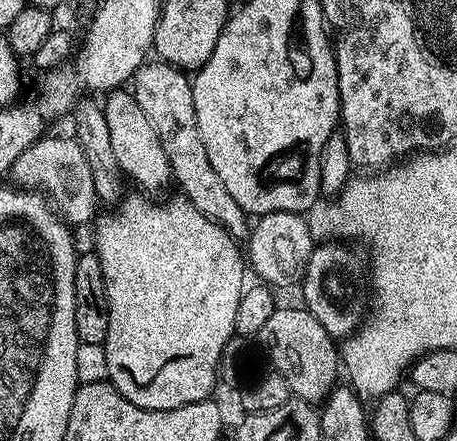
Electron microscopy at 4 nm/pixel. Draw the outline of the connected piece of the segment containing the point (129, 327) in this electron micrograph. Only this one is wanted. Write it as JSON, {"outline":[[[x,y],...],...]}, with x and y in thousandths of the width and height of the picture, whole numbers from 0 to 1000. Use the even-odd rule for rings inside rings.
{"outline":[[[278,438],[254,472],[232,481],[232,488],[225,483],[204,506],[208,512],[201,567],[214,578],[219,608],[228,608],[228,653],[236,680],[236,762],[228,778],[236,807],[234,859],[282,912],[317,930],[374,930],[394,925],[403,916],[449,912],[466,896],[460,891],[468,884],[468,866],[479,864],[479,816],[492,782],[514,760],[516,696],[525,692],[525,671],[543,646],[543,633],[538,633],[543,596],[534,583],[532,560],[488,512],[473,508],[455,490],[446,490],[446,481],[438,481],[438,472],[429,472],[429,463],[420,463],[403,447],[383,444],[383,449],[368,451],[365,458],[335,458],[328,451],[335,447],[322,444],[317,438],[291,438]]]}

